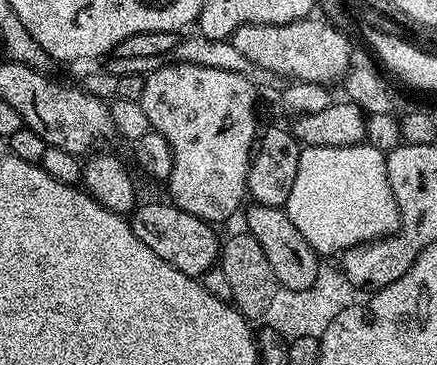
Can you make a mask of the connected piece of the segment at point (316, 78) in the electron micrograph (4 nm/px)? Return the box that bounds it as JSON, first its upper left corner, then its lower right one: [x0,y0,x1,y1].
[231,16,353,82]

